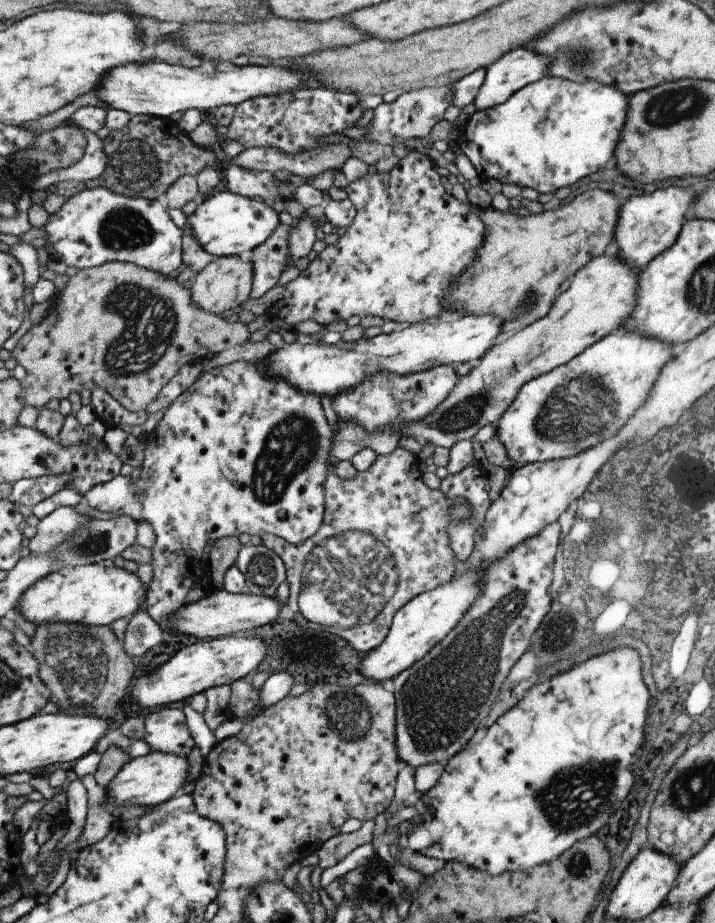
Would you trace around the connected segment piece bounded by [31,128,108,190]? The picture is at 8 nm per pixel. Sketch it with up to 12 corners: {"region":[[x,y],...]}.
{"region":[[88,129],[87,157],[42,175],[31,189],[49,190],[56,181],[89,181],[100,176],[108,157],[103,140]]}

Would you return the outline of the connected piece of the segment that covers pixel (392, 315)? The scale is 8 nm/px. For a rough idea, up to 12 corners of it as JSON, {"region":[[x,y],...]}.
{"region":[[428,155],[357,210],[266,314],[438,319],[487,234]]}

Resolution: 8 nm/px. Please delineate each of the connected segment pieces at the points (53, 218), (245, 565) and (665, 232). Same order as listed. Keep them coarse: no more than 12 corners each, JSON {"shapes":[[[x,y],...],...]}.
{"shapes":[[[98,187],[44,227],[68,266],[166,276],[184,233],[163,199]],[[241,545],[246,594],[274,597],[287,577],[280,556]],[[692,190],[623,202],[613,241],[642,269],[692,217]]]}

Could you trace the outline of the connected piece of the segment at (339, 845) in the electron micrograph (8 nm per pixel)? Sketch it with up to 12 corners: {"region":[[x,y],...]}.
{"region":[[372,828],[330,838],[318,851],[322,870],[372,843]]}

